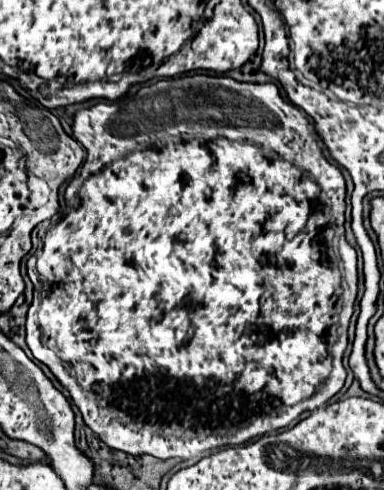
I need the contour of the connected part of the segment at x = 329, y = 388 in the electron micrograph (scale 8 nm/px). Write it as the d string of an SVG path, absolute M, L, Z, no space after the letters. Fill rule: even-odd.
M187 74L143 86L131 98L139 98L139 110L131 108L129 112L127 104L121 112L121 102L99 102L95 106L81 108L75 114L73 138L87 150L87 160L79 170L79 180L71 182L71 190L65 198L65 216L47 232L41 256L31 256L27 260L27 275L34 284L33 302L25 324L27 344L33 356L49 366L57 380L69 390L71 400L81 410L85 424L109 448L127 454L151 454L161 460L187 460L203 456L215 448L239 446L255 436L285 428L299 418L299 414L325 406L343 388L347 376L343 364L337 362L335 376L331 372L333 360L341 360L347 348L347 326L357 294L357 254L347 244L343 230L343 174L337 166L323 158L317 144L317 134L311 130L305 114L287 102L275 84L237 82L229 76ZM193 90L201 90L195 98L195 110Z

